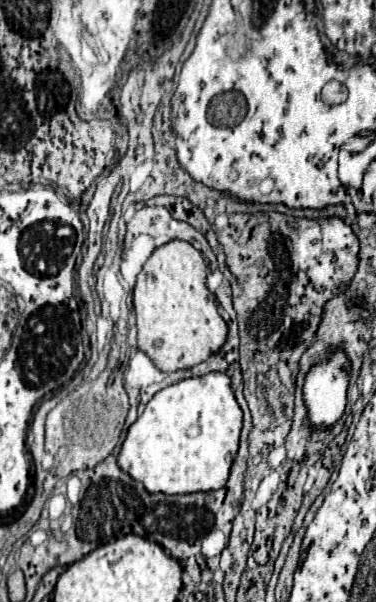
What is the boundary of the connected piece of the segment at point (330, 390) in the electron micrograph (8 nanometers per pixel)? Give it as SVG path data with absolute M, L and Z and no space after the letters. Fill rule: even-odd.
M341 349L307 373L303 393L309 407L309 419L315 427L331 427L343 415L347 383L349 361Z

